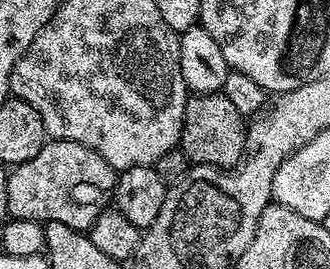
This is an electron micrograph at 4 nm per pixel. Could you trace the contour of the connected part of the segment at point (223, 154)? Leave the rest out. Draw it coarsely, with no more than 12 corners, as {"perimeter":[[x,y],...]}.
{"perimeter":[[225,92],[186,100],[180,148],[194,166],[234,168],[247,119]]}

